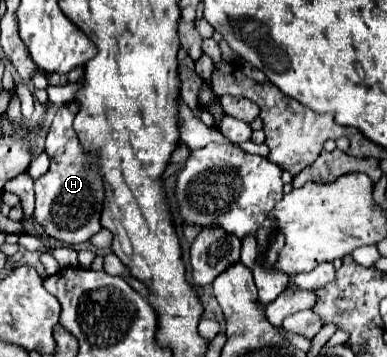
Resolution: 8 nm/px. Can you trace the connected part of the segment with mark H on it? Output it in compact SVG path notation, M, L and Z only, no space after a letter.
M66 103L58 109L46 137L46 153L50 157L50 169L48 173L44 173L40 179L34 181L36 187L34 219L44 227L48 237L66 245L84 243L102 229L100 209L104 199L104 187L92 159L84 155L82 145L72 129L76 113L78 113L76 103Z

